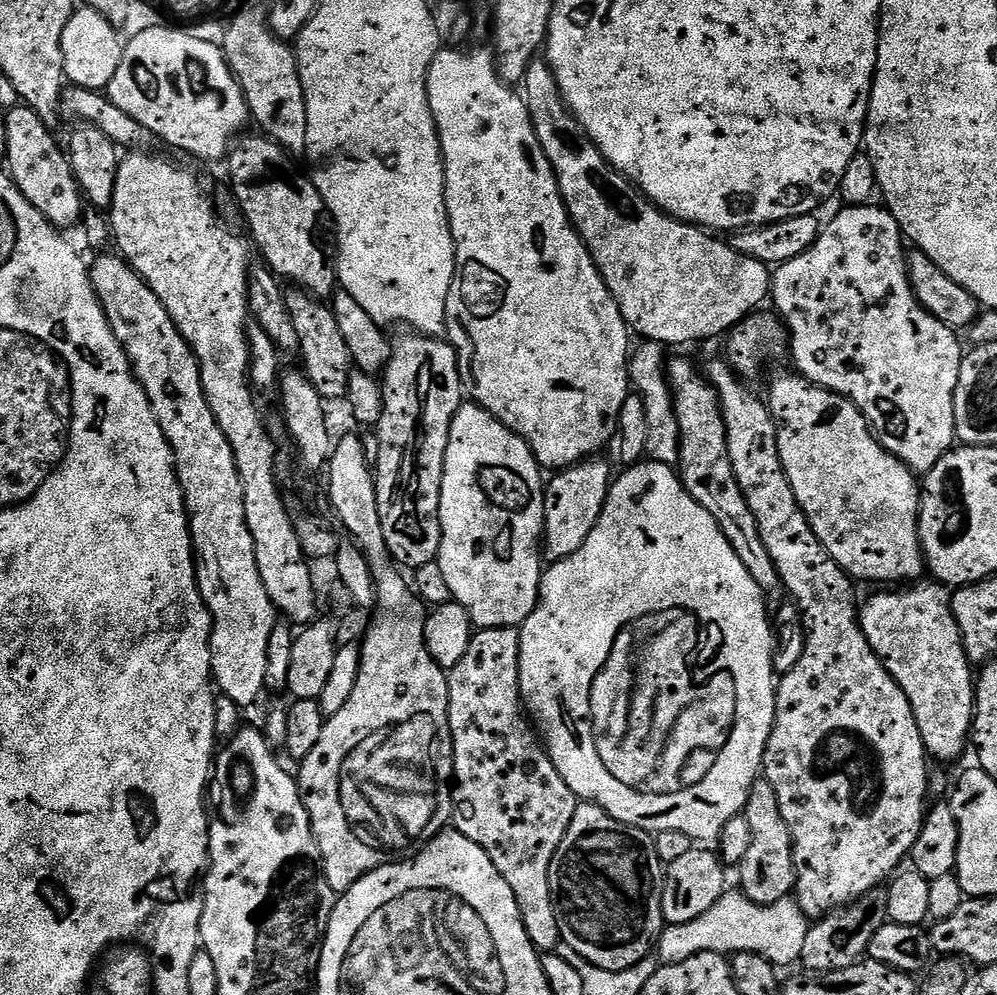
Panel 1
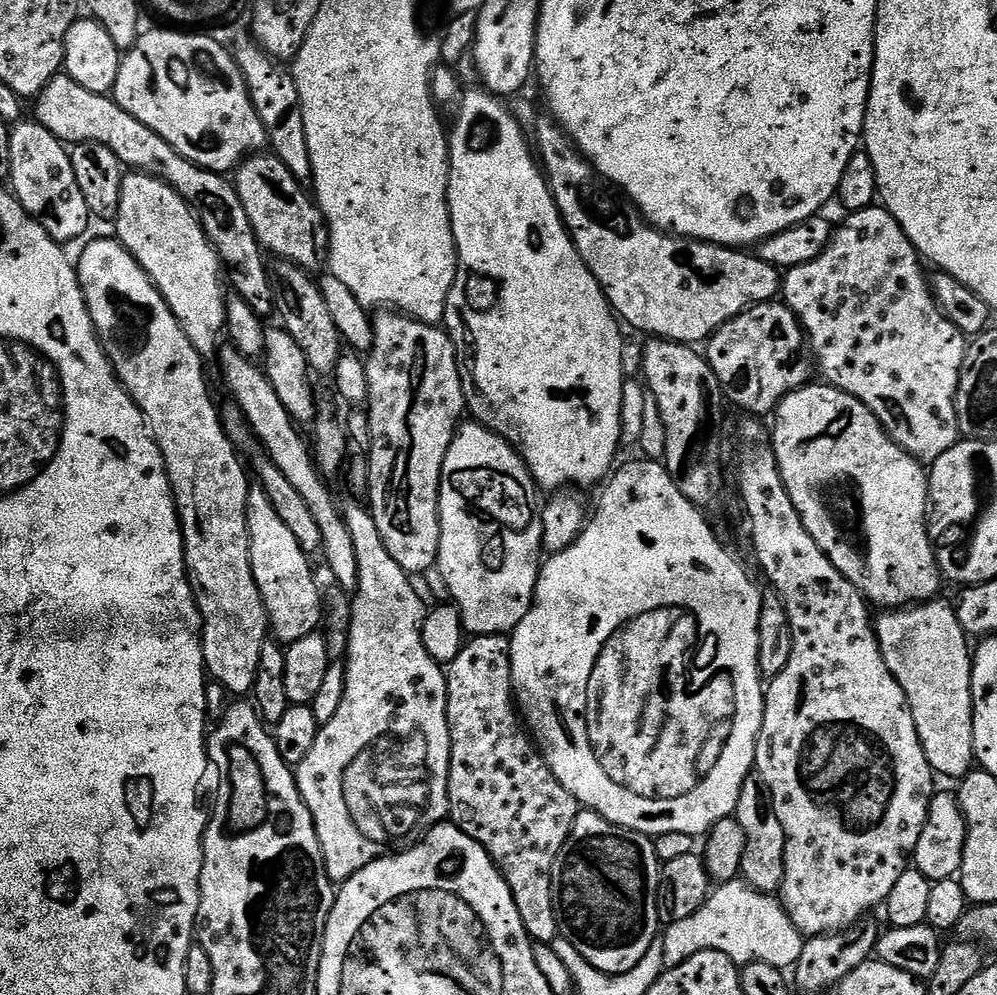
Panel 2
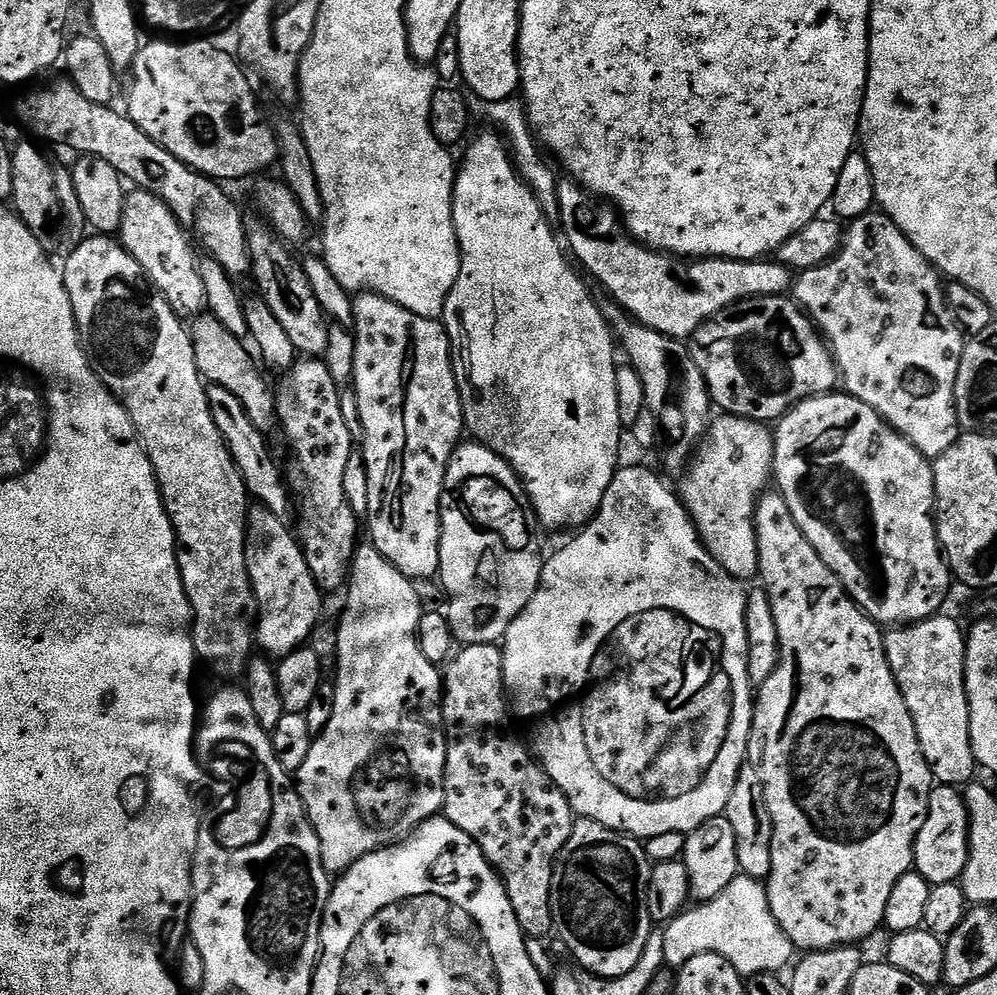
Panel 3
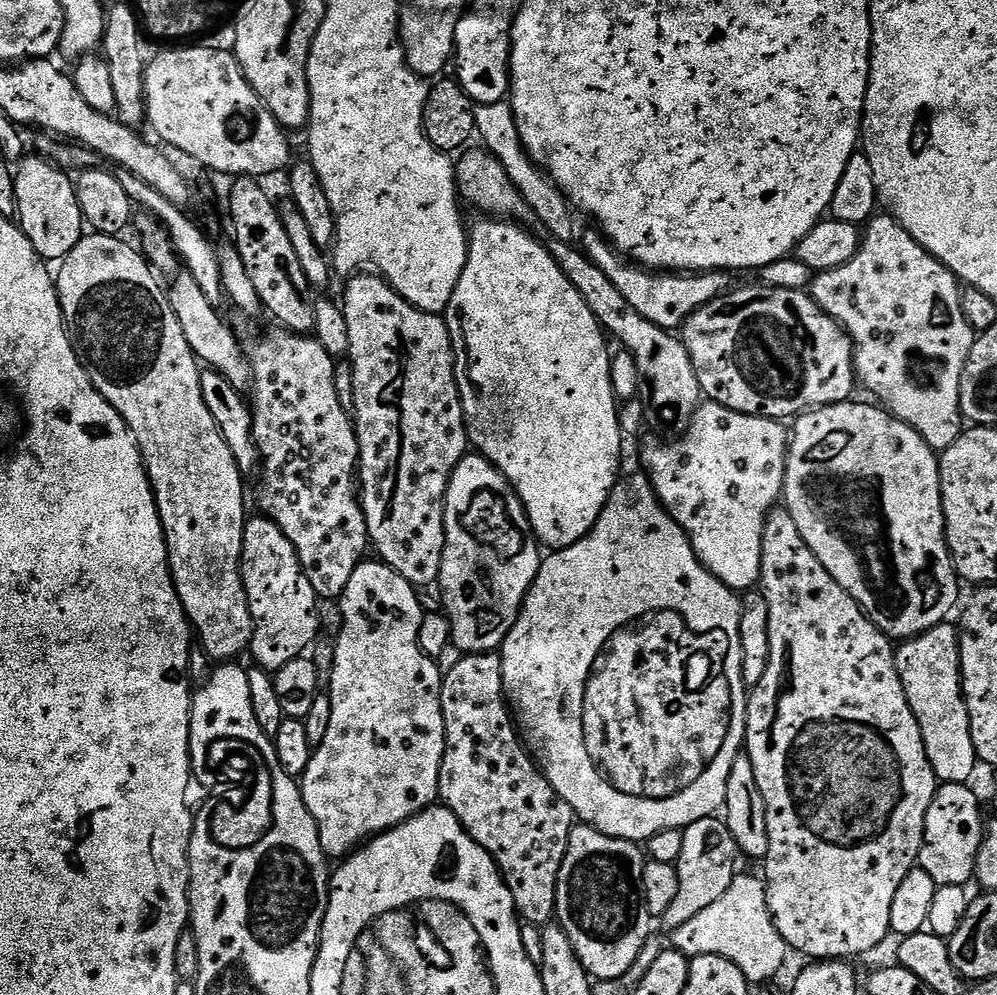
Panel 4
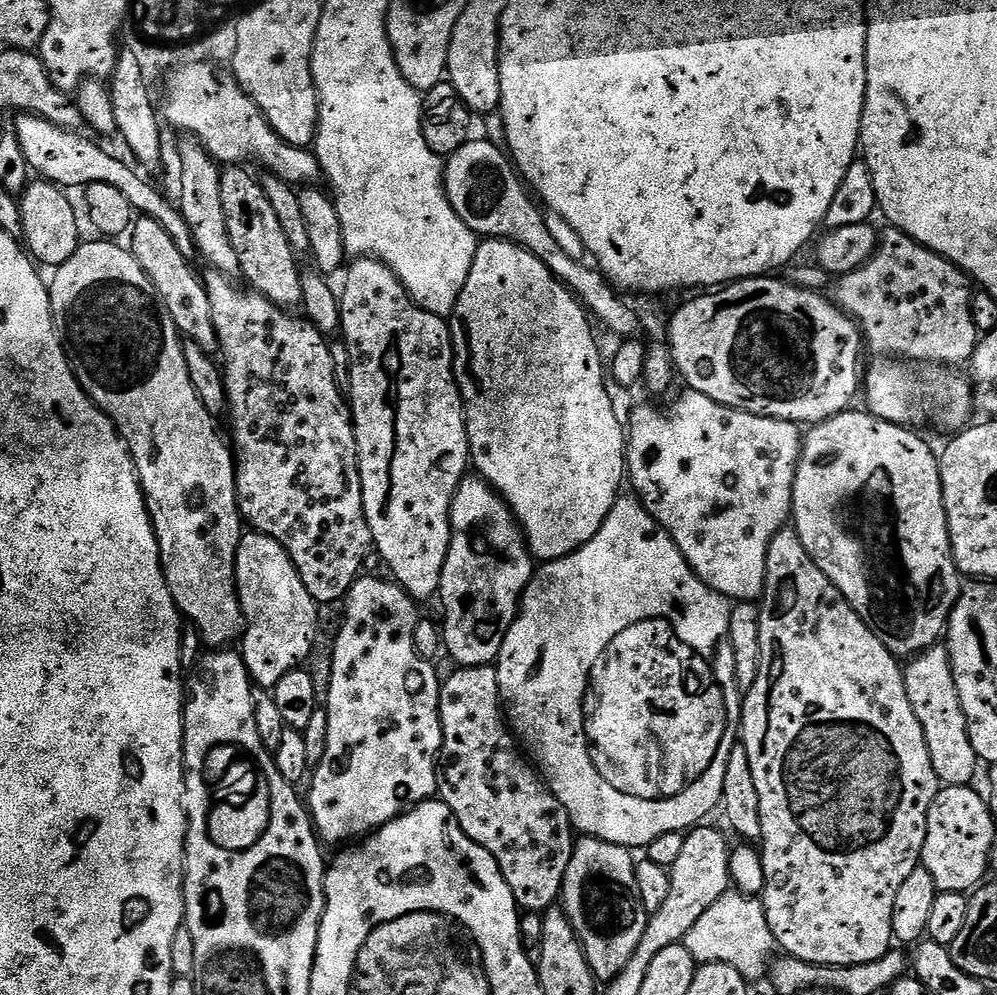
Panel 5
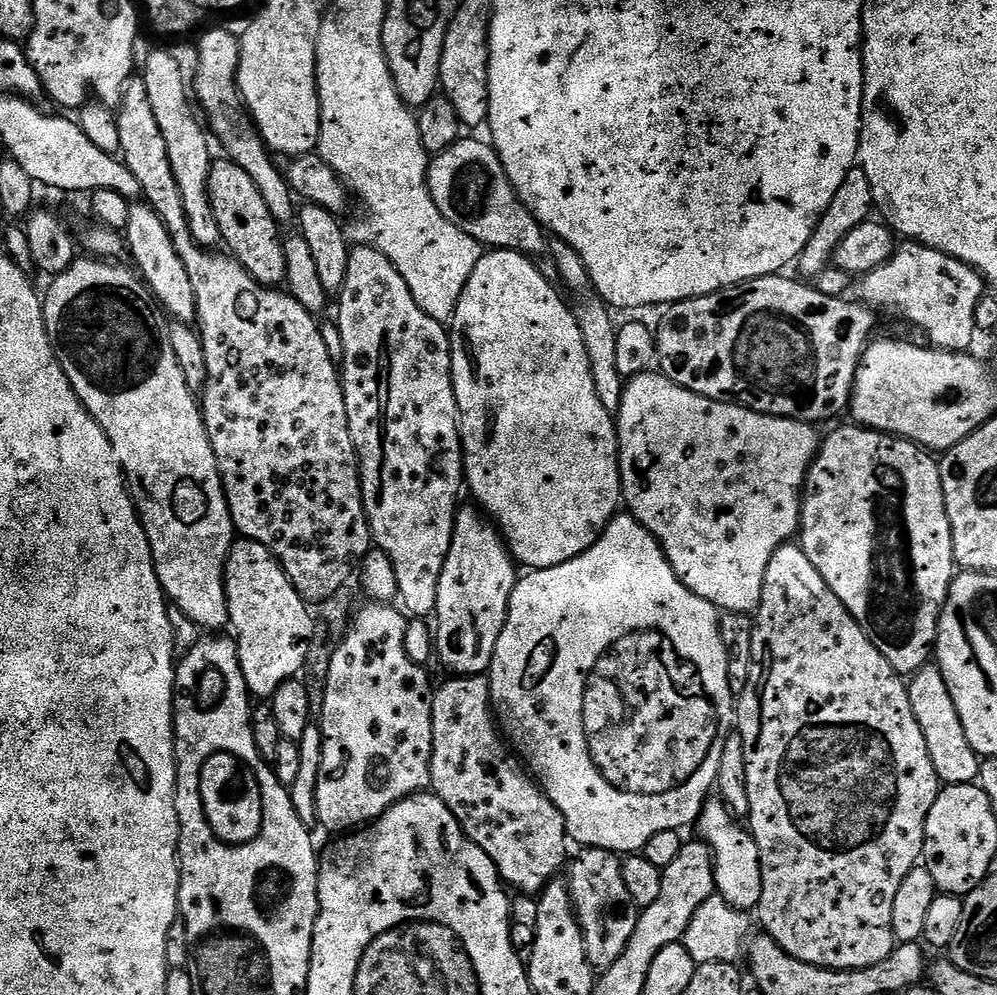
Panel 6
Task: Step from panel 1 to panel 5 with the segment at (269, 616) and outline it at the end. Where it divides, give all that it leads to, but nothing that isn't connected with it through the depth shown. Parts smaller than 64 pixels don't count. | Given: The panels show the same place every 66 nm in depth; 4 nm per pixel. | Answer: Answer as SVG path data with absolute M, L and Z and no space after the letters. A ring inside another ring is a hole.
M95 238L89 242L81 243L79 248L66 258L66 262L51 273L48 293L52 303L52 317L56 323L56 333L60 336L60 342L64 345L64 353L68 356L68 365L74 370L82 390L96 404L100 405L103 412L108 413L111 420L116 425L117 432L120 433L128 452L132 455L132 461L136 467L136 477L140 480L140 488L144 492L144 501L148 507L148 513L152 519L152 529L158 542L160 551L160 565L164 571L166 582L170 586L170 594L174 598L176 607L180 609L181 617L188 620L200 631L200 636L212 650L224 650L229 646L235 645L241 639L244 631L244 615L240 609L240 599L236 593L236 551L238 542L242 535L242 521L240 510L236 506L236 468L234 456L222 437L216 433L217 421L208 413L206 406L198 398L194 386L190 382L190 374L186 370L186 358L184 357L184 344L182 337L177 332L170 314L160 304L158 294L142 266L138 266L135 256L127 247L119 248L119 243L113 242L108 238Z

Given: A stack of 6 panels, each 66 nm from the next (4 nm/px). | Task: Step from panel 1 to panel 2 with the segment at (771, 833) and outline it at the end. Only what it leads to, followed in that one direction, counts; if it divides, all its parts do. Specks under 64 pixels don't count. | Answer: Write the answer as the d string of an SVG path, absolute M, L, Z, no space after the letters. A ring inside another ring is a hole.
M754 770L746 782L742 782L742 794L738 794L734 818L742 826L742 834L746 834L746 850L742 854L740 876L759 892L779 893L784 877L784 831L782 822L778 822L778 814L774 814L770 786L766 786L766 778L762 778L760 772Z

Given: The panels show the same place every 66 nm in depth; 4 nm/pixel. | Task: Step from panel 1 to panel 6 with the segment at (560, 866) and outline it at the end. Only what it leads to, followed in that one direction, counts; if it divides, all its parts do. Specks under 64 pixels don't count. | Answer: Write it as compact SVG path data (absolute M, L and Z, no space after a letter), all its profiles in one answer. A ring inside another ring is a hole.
M584 848L581 853L576 861L571 861L572 869L570 864L566 883L572 894L572 906L576 909L576 921L582 930L588 963L593 969L603 970L622 958L622 950L626 950L626 942L630 942L630 934L634 934L640 912L622 879L621 857L601 848Z

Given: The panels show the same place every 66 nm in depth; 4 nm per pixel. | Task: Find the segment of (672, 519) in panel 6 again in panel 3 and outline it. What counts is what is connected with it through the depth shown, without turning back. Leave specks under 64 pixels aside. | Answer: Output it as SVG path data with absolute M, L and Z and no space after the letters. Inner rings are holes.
M717 415L678 487L678 495L696 523L709 554L741 582L748 582L751 576L753 579L760 570L756 545L756 499L773 479L775 445L773 429L761 421Z

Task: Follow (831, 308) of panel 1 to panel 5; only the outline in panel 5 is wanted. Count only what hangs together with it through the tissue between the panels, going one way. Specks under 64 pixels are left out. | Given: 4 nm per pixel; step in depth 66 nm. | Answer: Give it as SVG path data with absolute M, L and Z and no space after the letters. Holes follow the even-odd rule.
M891 226L885 229L879 237L875 254L861 268L848 272L835 281L836 307L856 321L867 351L869 348L876 358L903 358L908 362L928 360L924 362L936 366L967 365L978 343L972 306L974 288L969 277L946 257L923 248L917 240L911 240L904 232Z

